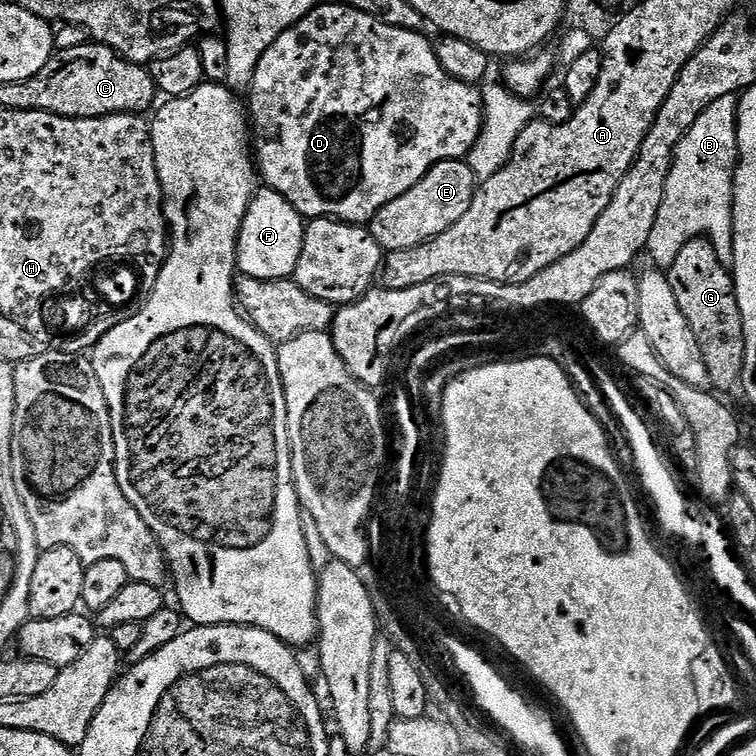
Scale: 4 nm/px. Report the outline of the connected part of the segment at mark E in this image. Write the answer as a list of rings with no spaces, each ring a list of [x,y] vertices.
[[[467,159],[438,162],[406,194],[398,194],[394,202],[386,202],[370,222],[370,231],[374,242],[384,249],[385,253],[398,250],[410,250],[422,246],[430,238],[438,238],[442,230],[450,230],[474,202],[478,177],[469,166]]]

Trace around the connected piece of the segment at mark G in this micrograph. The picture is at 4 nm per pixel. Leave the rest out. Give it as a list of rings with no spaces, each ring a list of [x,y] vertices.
[[[701,238],[682,246],[678,258],[674,258],[674,266],[666,269],[666,275],[670,290],[674,290],[674,298],[678,298],[678,307],[682,309],[682,314],[686,314],[686,322],[690,322],[694,338],[698,338],[698,346],[702,346],[702,358],[706,362],[706,370],[710,370],[712,388],[717,393],[725,394],[724,392],[740,384],[746,362],[746,334],[742,326],[742,310],[738,310],[736,283],[732,281],[729,265],[720,261],[711,242]]]

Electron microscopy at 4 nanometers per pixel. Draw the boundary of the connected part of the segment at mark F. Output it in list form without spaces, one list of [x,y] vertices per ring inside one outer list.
[[[264,186],[253,195],[250,206],[246,210],[246,218],[240,227],[240,237],[236,243],[236,267],[243,275],[259,280],[287,280],[295,277],[298,258],[302,254],[304,226],[306,220],[272,188]]]

